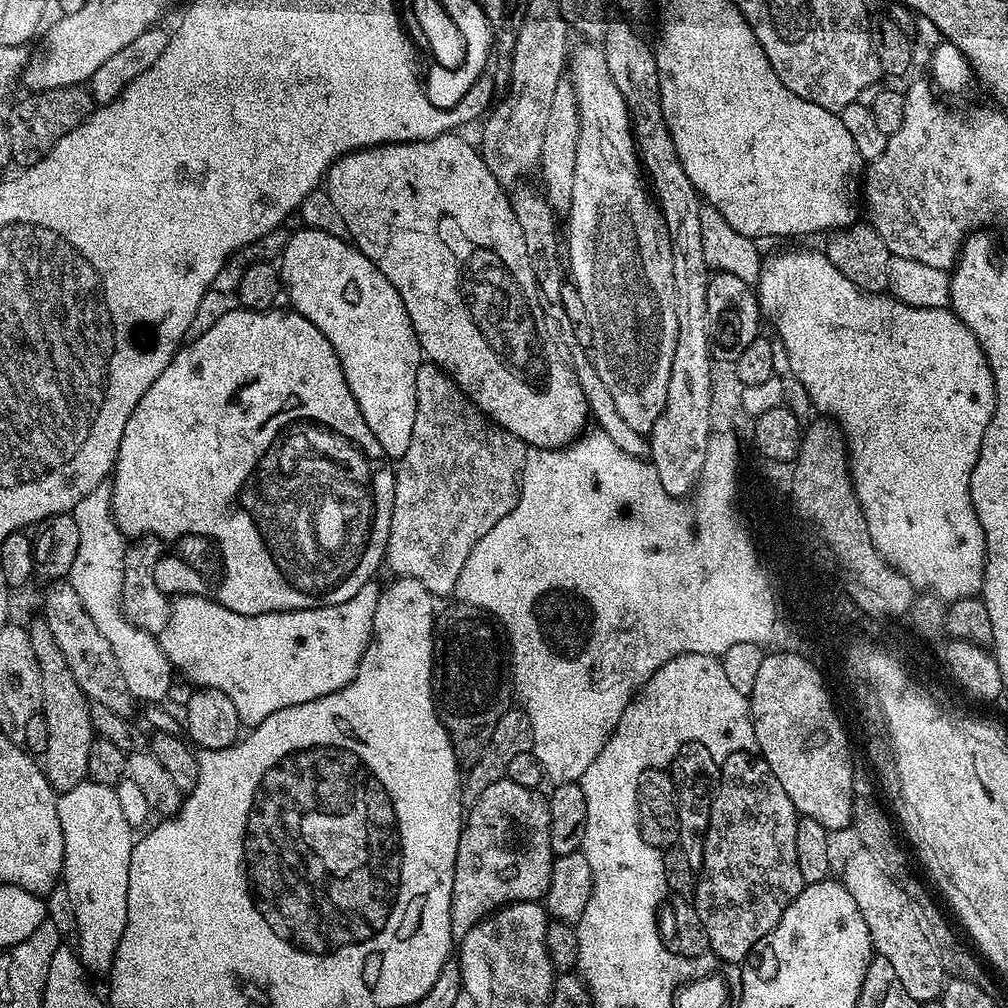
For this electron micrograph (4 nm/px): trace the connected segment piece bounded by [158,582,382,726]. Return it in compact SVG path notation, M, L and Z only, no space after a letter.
M370 582L362 586L354 598L329 608L307 608L257 616L226 610L226 606L213 600L211 595L176 596L172 600L170 622L166 622L166 630L160 632L158 639L166 658L179 675L181 672L190 683L196 684L192 686L222 690L222 694L234 702L241 725L255 726L278 710L334 694L356 677L362 654L372 640L374 610L380 601L381 591L381 585Z

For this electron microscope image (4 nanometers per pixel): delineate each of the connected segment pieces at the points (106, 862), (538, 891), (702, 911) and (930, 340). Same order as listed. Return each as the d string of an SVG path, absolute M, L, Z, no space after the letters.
M90 779L83 780L78 786L59 793L56 797L56 805L58 822L62 826L64 839L62 887L70 894L70 902L74 902L75 935L80 936L79 960L85 973L106 974L112 968L112 960L116 957L122 930L126 930L130 854L134 843L134 835L132 836L134 828L126 822L126 817L118 804L116 789L110 784L96 784Z
M502 779L495 780L486 790L482 790L480 799L471 805L470 815L464 821L464 828L460 831L460 841L458 842L458 854L456 855L456 865L454 866L454 886L456 891L452 897L450 906L450 926L452 927L453 937L462 938L480 920L484 920L488 915L495 912L497 908L503 908L505 904L514 904L522 900L539 901L547 897L548 887L550 886L550 870L552 869L553 854L550 846L550 810L548 809L547 799L535 788L522 786L516 780Z
M735 752L735 753L734 753L734 754L730 754L730 755L729 755L729 756L727 756L727 758L725 758L725 759L724 759L724 761L722 761L722 763L721 763L721 764L720 764L720 783L719 783L719 784L717 784L717 785L716 785L716 797L714 797L714 799L712 799L712 805L711 805L711 806L710 806L710 826L709 826L709 827L708 827L708 830L707 830L707 832L706 832L706 834L705 834L705 835L704 835L704 857L703 857L703 858L702 858L702 862L701 862L701 863L700 863L700 866L699 866L699 869L698 869L698 879L697 879L697 880L696 880L696 881L695 881L695 897L694 897L694 903L695 903L695 906L696 906L696 909L697 909L697 910L698 910L698 918L702 918L702 930L706 930L706 938L707 938L707 939L708 939L708 946L709 946L709 949L710 949L710 952L711 952L711 955L713 955L713 954L714 954L714 955L716 955L716 956L717 956L717 958L718 958L718 959L720 959L720 960L717 960L717 961L720 961L720 962L732 962L732 961L728 961L728 960L737 960L737 962L743 962L743 961L745 961L745 960L747 960L747 959L748 959L748 955L749 955L749 954L750 954L750 953L752 953L752 947L754 947L754 946L755 946L755 945L756 945L756 943L758 943L758 942L759 942L759 941L760 941L760 940L761 940L761 939L762 939L762 938L766 938L766 934L770 934L770 930L774 930L774 926L775 926L775 925L776 925L776 923L777 923L777 922L779 922L779 921L780 921L780 919L781 919L781 918L782 918L782 914L783 914L783 913L784 913L784 911L785 911L785 910L786 910L786 906L790 906L790 902L794 902L794 898L798 898L798 894L799 894L799 893L800 893L800 892L801 892L801 891L802 891L802 890L803 890L803 888L804 888L804 885L805 885L805 882L804 882L804 879L803 879L803 878L802 878L802 870L798 870L798 853L797 853L797 847L796 847L796 839L795 839L795 838L794 838L794 837L795 837L795 836L796 836L796 835L798 835L798 813L797 813L797 810L796 810L796 807L795 807L795 806L794 806L794 802L790 802L790 797L788 797L788 796L787 796L787 794L786 794L786 790L782 790L782 782L778 782L778 778L774 778L774 770L770 770L770 766L769 766L769 765L768 765L768 764L767 764L767 762L765 762L765 761L764 761L764 757L763 757L763 756L761 756L761 755L759 755L759 754L757 754L757 753L756 753L756 752Z
M823 251L780 252L769 260L767 257L761 263L760 277L755 282L754 291L760 302L763 319L767 323L769 320L770 323L776 324L776 332L780 335L778 344L783 355L784 352L788 355L789 370L796 375L797 382L808 391L813 406L820 411L817 413L835 420L840 425L844 441L848 443L852 485L878 554L882 554L882 558L891 568L897 568L912 583L913 589L940 596L945 602L965 600L971 596L979 597L984 587L984 531L972 505L970 474L974 470L974 462L978 462L982 438L994 414L996 387L988 359L978 338L956 317L955 312L948 308L915 308L902 303L891 294L856 292L850 278L846 278L842 270L835 268Z

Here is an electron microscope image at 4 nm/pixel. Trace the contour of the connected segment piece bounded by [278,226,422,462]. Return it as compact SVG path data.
M297 227L286 242L285 250L278 259L283 291L286 293L291 307L302 318L306 318L334 346L334 354L338 354L338 362L344 371L346 382L350 386L350 394L358 402L358 410L362 410L362 418L366 418L366 426L378 438L378 446L382 446L384 455L389 461L399 462L410 446L410 438L414 434L415 379L422 363L420 343L414 334L414 326L410 322L410 314L406 314L406 306L402 306L402 298L394 286L356 249L355 244L347 239L339 240L322 230Z

